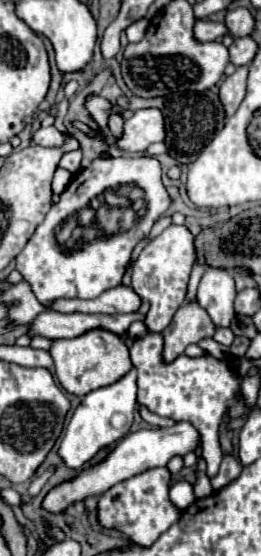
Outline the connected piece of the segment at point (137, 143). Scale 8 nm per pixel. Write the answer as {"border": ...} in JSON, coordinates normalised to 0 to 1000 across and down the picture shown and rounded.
{"border":[[[602,194],[525,198],[471,223],[471,241],[441,248],[433,263],[471,273],[548,273],[586,255],[625,255],[632,227],[625,205]]]}

